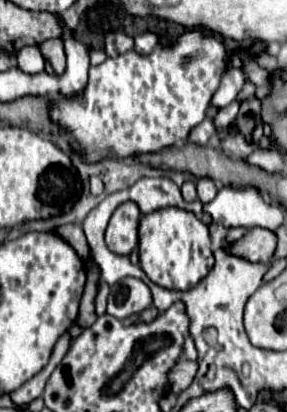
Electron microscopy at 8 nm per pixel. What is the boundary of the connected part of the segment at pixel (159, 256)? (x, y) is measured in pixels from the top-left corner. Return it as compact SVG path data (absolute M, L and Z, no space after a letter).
M162 208L140 218L138 256L146 276L154 284L172 290L188 290L196 286L214 264L206 224L202 224L192 212L180 208Z

